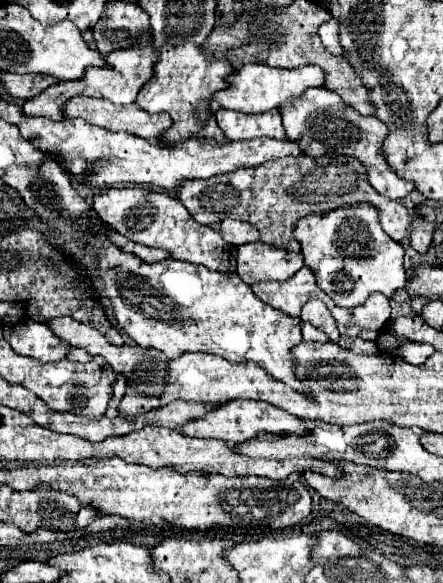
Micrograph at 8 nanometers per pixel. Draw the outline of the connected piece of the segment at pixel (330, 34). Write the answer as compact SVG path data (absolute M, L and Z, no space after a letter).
M335 19L327 21L325 25L319 27L319 37L323 41L323 45L329 49L329 53L335 53L335 55L343 55L343 49L339 45L339 23Z

